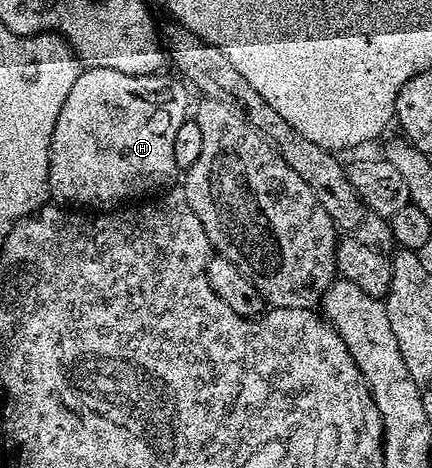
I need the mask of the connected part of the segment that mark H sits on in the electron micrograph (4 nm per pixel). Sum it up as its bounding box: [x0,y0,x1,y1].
[49,68,189,211]

